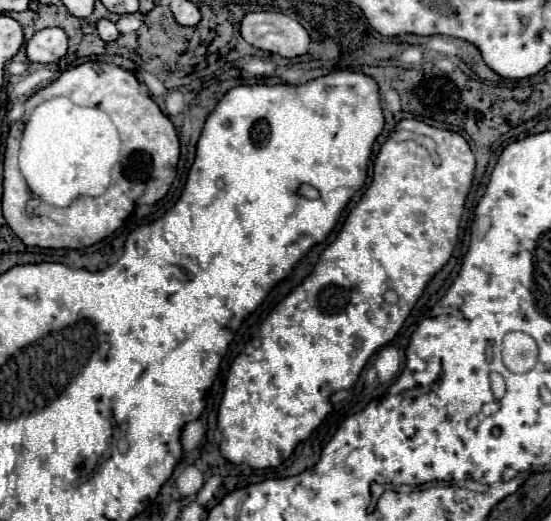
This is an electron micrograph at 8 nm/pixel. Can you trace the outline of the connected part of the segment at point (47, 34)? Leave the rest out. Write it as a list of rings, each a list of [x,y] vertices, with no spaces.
[[[47,27],[37,31],[25,45],[27,59],[31,63],[55,63],[67,53],[67,35],[59,27]]]

